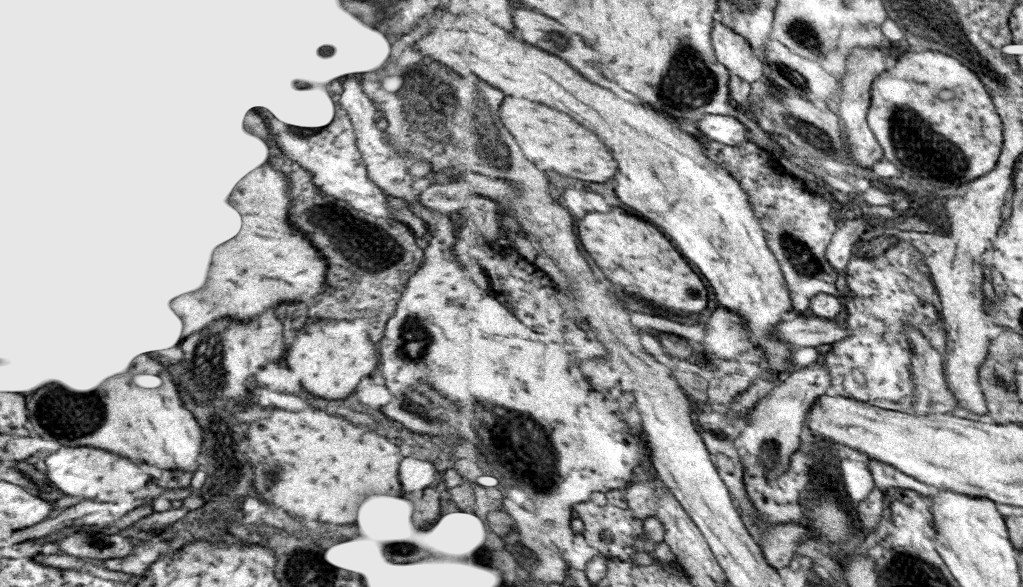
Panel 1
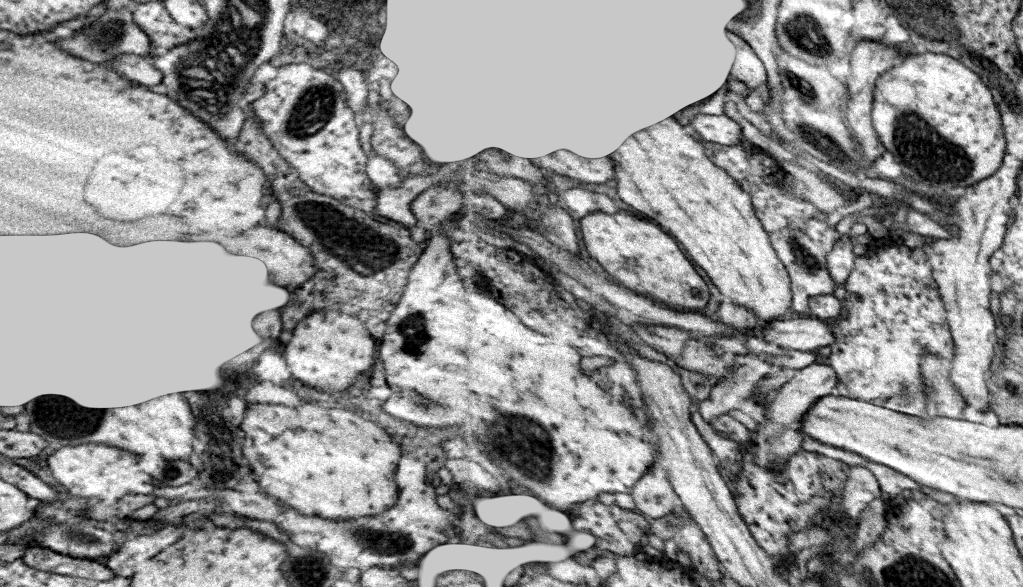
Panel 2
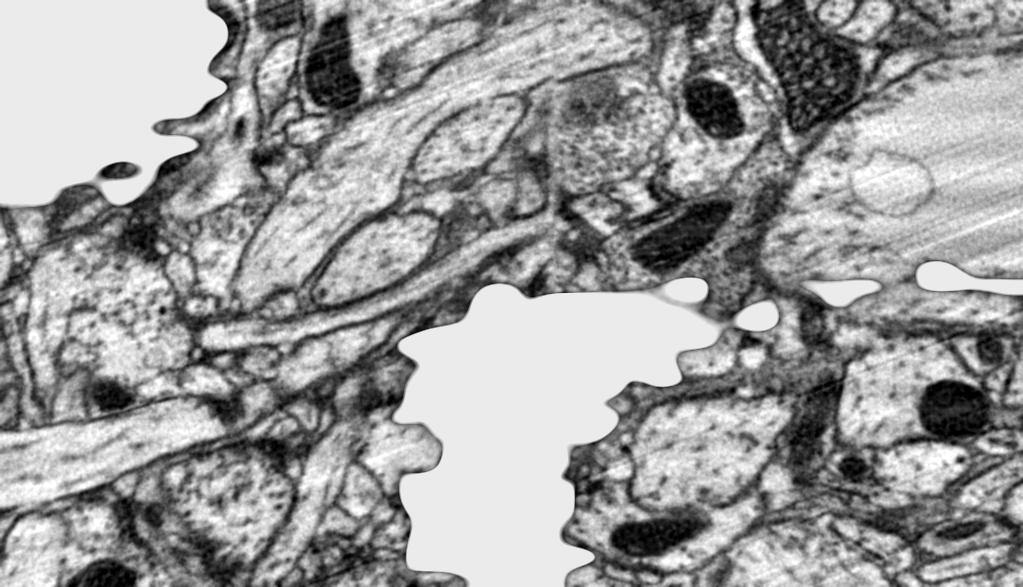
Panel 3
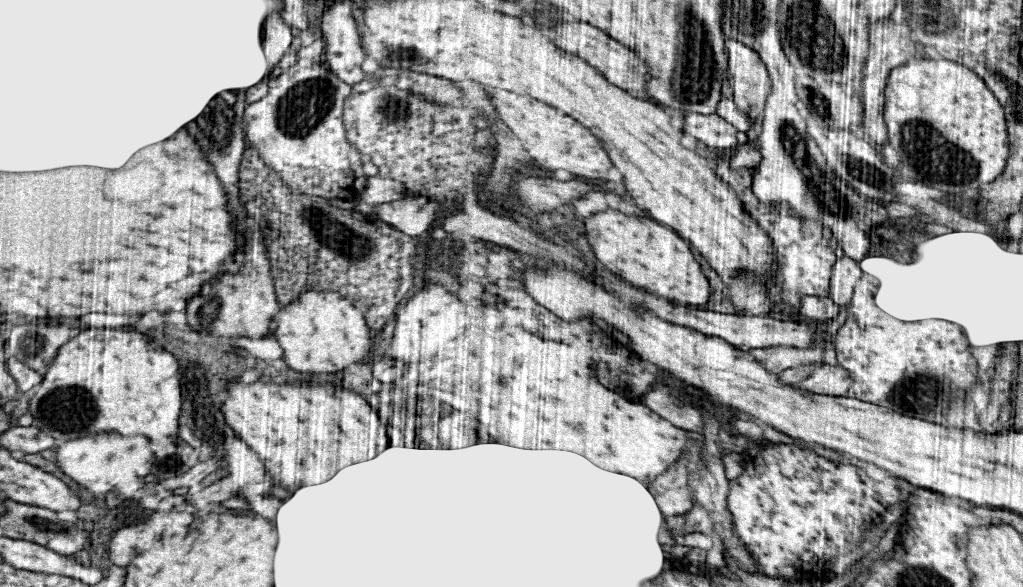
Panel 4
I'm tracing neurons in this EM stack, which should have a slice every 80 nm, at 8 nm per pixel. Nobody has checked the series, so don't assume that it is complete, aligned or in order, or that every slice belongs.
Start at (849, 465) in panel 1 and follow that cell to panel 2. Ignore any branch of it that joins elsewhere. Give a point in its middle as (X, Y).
(863, 486)

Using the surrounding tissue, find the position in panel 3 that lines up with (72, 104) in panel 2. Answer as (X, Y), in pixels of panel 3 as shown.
(950, 104)

